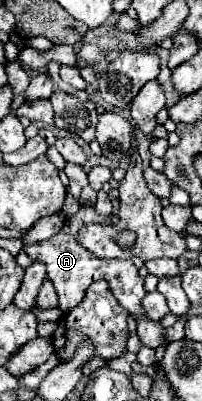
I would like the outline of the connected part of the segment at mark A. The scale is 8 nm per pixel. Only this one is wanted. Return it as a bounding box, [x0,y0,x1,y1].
[24,205,164,349]

